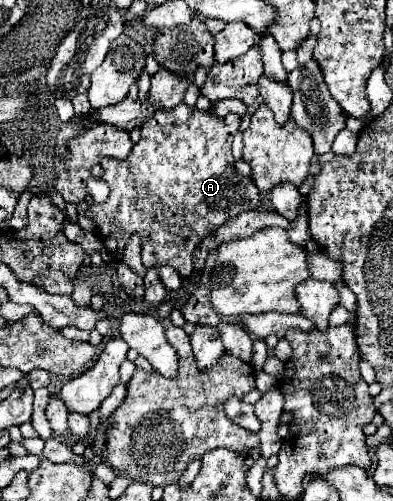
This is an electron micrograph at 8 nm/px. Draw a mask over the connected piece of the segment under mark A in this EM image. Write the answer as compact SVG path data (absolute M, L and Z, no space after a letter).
M186 103L176 105L172 111L158 111L148 123L142 125L142 137L134 145L132 153L126 159L102 159L104 181L110 187L110 197L102 205L88 207L86 215L96 223L104 247L120 261L122 249L132 233L138 233L142 239L142 263L144 267L152 265L172 265L184 279L194 271L194 251L200 243L214 235L230 217L240 215L258 207L258 187L252 179L242 177L234 167L232 157L232 139L240 127L238 115L216 117L214 113L188 107Z

